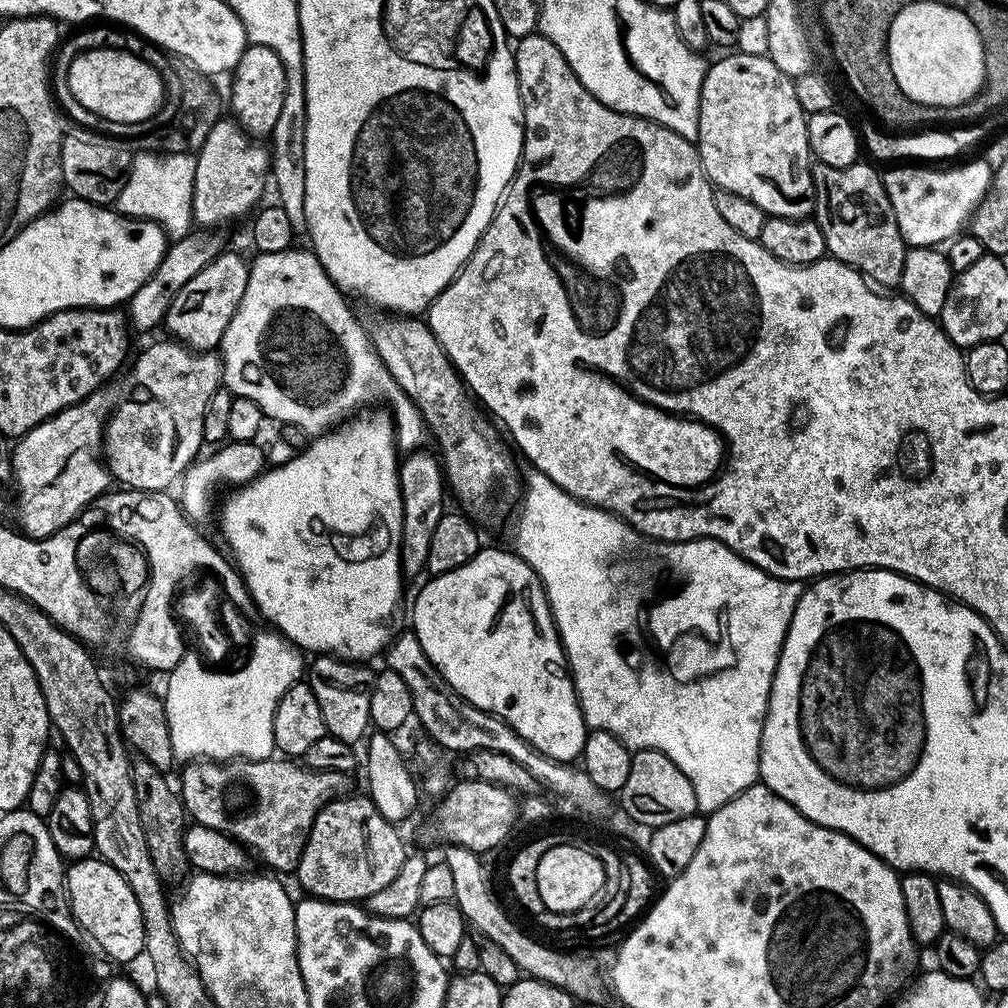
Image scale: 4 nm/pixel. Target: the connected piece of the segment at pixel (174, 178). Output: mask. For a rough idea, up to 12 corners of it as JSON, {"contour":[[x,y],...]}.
{"contour":[[141,151],[115,207],[190,224],[195,159]]}

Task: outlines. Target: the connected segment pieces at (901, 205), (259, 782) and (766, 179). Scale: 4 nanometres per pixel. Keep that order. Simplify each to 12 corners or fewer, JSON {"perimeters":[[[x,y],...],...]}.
{"perimeters":[[[993,165],[883,173],[905,245],[965,231]],[[292,758],[183,768],[195,823],[295,873],[316,815],[353,791]],[[769,56],[704,73],[704,173],[768,217],[816,211],[808,116]]]}

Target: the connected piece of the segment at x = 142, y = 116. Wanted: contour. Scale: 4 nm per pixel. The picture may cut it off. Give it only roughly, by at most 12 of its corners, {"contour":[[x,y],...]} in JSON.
{"contour":[[92,48],[68,92],[112,124],[165,107],[161,69],[135,51]]}

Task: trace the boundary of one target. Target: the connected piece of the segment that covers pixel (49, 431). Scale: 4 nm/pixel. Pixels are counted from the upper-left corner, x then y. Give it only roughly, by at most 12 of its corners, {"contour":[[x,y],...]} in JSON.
{"contour":[[114,396],[15,441],[19,527],[44,540],[109,491]]}

